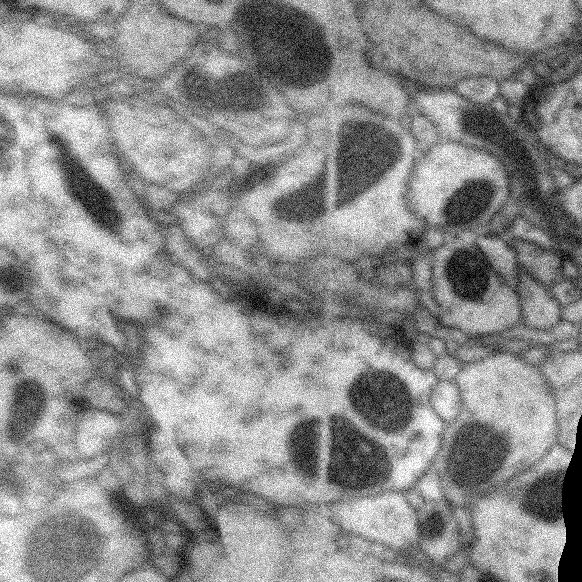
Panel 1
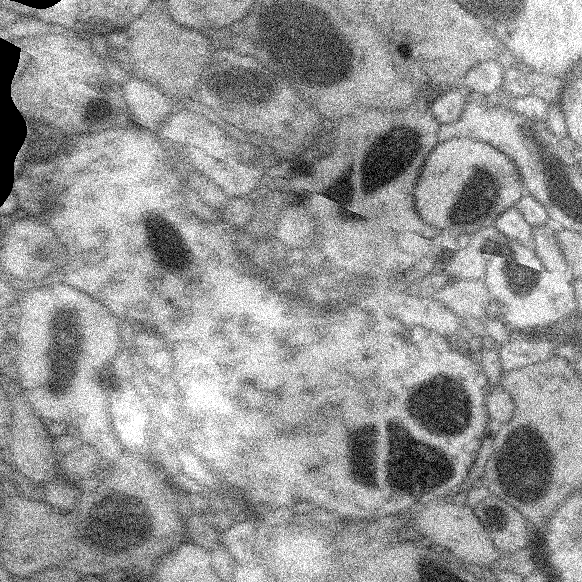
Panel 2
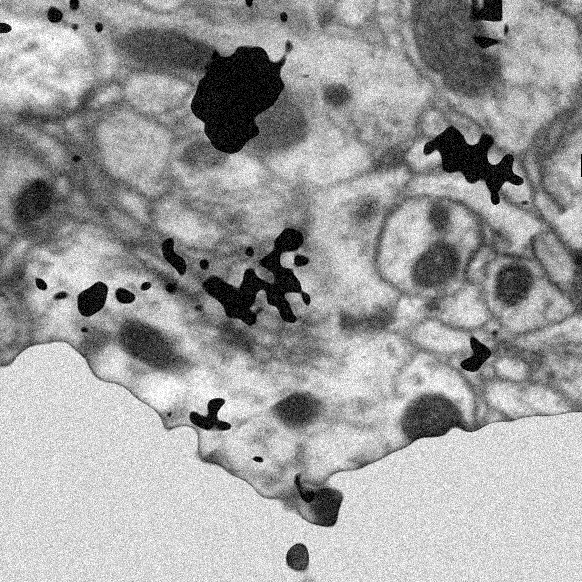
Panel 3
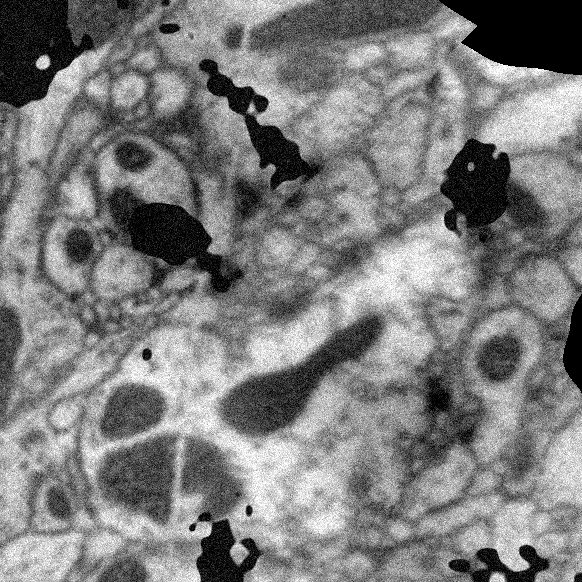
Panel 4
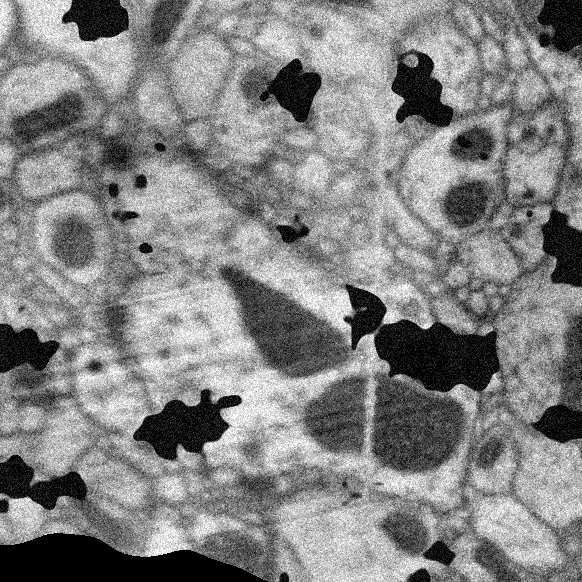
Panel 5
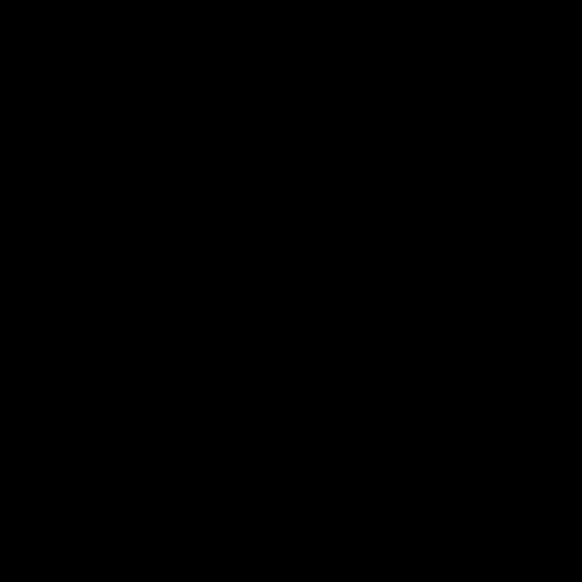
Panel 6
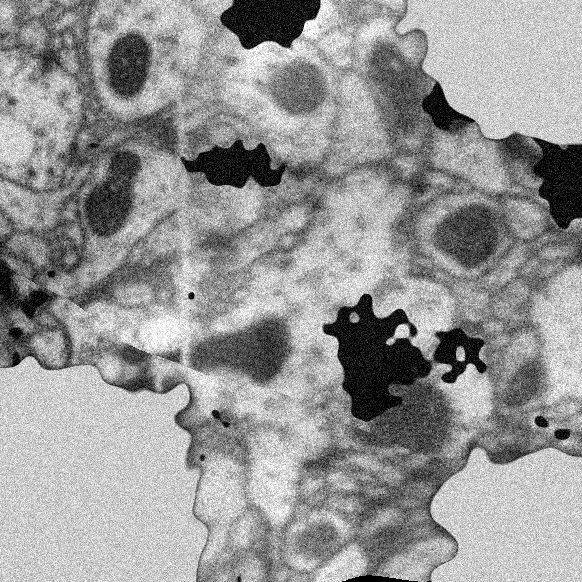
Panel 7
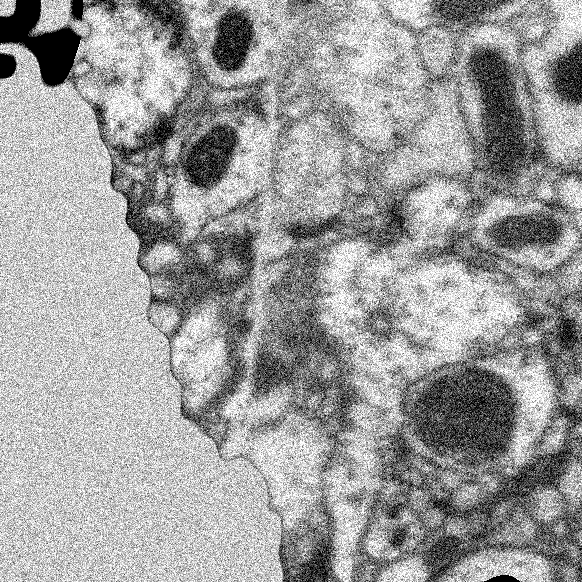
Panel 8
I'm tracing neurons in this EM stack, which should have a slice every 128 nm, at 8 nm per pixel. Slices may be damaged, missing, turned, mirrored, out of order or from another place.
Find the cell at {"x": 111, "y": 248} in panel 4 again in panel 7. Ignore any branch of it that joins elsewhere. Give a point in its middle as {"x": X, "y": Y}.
{"x": 35, "y": 249}

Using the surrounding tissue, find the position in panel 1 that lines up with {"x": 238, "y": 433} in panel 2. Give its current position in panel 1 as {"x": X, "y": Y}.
{"x": 181, "y": 422}

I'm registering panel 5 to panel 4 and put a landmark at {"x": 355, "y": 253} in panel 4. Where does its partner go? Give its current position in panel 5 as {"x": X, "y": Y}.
{"x": 229, "y": 174}

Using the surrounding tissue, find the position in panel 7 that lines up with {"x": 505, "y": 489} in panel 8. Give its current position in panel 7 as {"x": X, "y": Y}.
{"x": 424, "y": 482}

